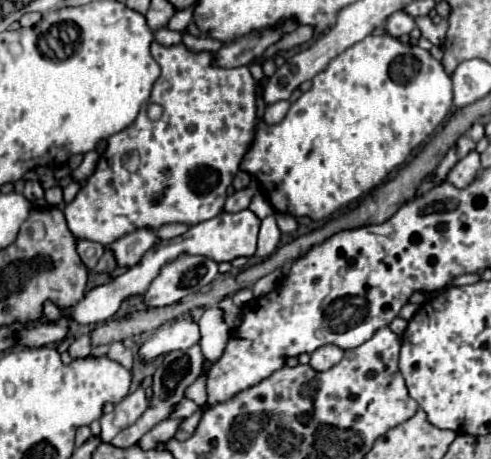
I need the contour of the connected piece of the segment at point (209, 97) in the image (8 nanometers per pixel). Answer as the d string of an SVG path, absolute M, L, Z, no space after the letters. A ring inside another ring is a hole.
M153 42L151 44L151 56L157 60L157 64L161 66L161 76L157 78L155 86L157 88L157 104L163 108L163 116L157 120L157 122L151 122L147 118L147 106L141 108L137 120L125 128L123 132L115 134L111 140L115 142L117 150L123 150L133 142L133 154L105 154L99 158L97 162L97 168L93 172L93 176L87 178L87 182L83 184L83 188L77 192L75 200L69 202L65 206L65 218L67 218L67 224L69 224L69 230L79 238L79 240L91 240L91 242L99 242L99 244L107 244L107 242L115 242L115 238L121 238L133 230L139 230L139 228L159 228L163 224L187 224L187 226L193 226L193 224L199 224L203 220L209 220L213 216L217 216L221 210L223 210L223 204L225 204L225 198L227 198L227 188L231 186L235 174L239 172L239 162L243 158L243 154L247 152L247 146L253 142L255 138L255 132L259 128L259 124L263 122L259 116L257 116L257 96L255 96L255 78L251 80L251 72L247 66L239 66L239 68L221 68L221 66L215 66L213 64L213 58L215 58L215 52L191 52L183 42L181 44L175 44L175 46L163 46L159 42ZM125 166L139 166L141 170L139 172L129 172Z

